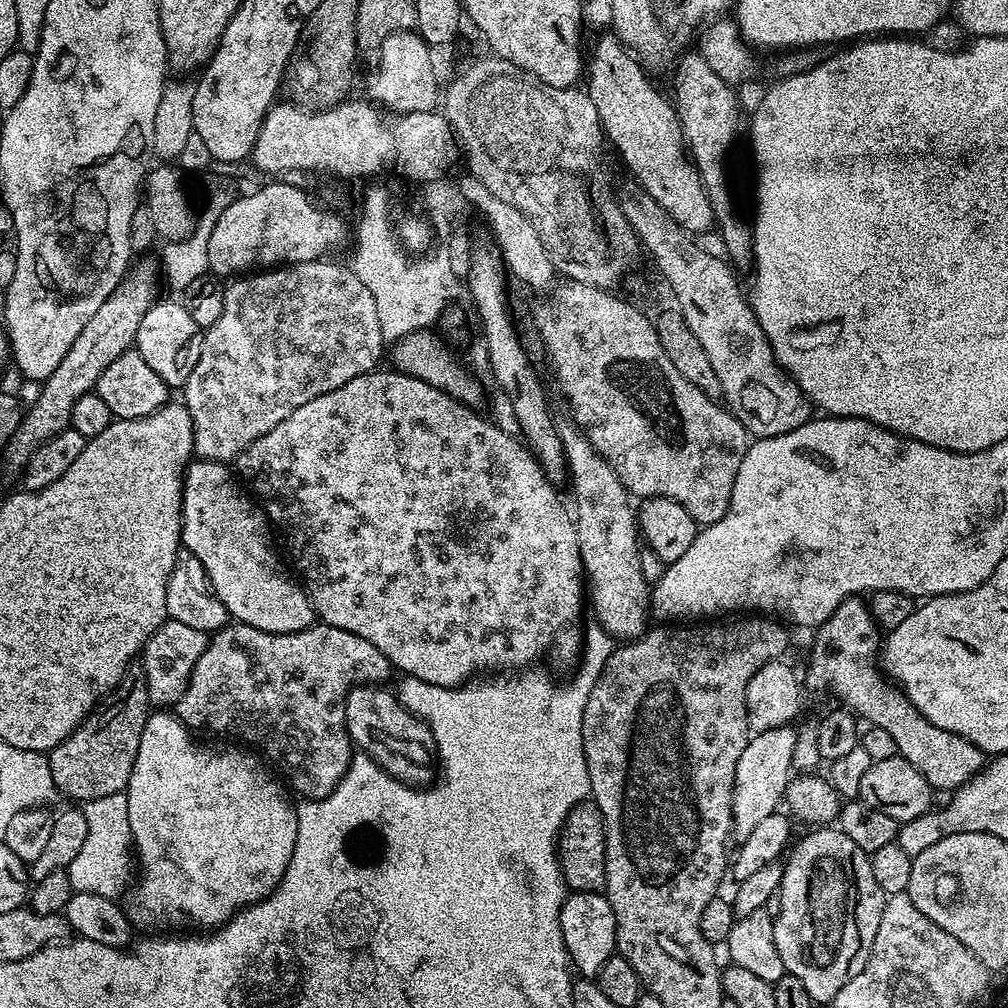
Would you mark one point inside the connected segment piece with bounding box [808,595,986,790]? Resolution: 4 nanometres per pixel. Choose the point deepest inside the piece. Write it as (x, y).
(845, 651)

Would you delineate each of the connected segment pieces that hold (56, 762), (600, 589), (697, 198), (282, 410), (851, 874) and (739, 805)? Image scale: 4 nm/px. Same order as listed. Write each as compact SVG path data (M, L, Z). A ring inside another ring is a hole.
M132 670L124 679L108 693L106 699L97 704L88 716L63 740L47 753L50 774L54 778L54 786L61 797L69 796L72 802L87 802L106 798L110 794L118 794L127 789L130 774L134 770L134 762L138 758L138 746L142 742L142 730L150 715L146 678L143 671Z
M571 419L556 424L557 434L561 438L567 460L567 475L572 476L572 492L576 495L576 508L574 504L574 519L580 557L584 563L584 575L590 585L590 604L596 607L596 616L599 627L603 628L609 636L620 642L631 642L644 635L650 621L650 585L642 574L642 565L639 554L642 549L642 537L636 523L637 509L634 507L633 497L627 488L614 474L614 470L598 454L598 450L586 439L584 433Z
M614 34L600 36L592 52L586 56L586 91L598 110L600 125L607 141L616 146L624 164L633 172L641 188L645 188L689 234L712 228L714 219L710 198L700 172L690 159L673 101L652 85L649 73L633 53Z
M321 258L312 261L302 261L300 264L290 264L287 266L276 266L271 270L260 270L254 274L244 274L233 279L224 289L226 302L222 302L222 315L218 317L218 322L210 326L204 333L202 342L202 354L198 354L198 366L190 373L190 378L185 382L182 389L182 403L187 408L192 418L194 426L194 442L196 443L194 452L201 460L218 460L221 462L235 461L241 452L254 443L258 438L270 434L278 422L290 418L298 406L306 406L310 398L318 398L322 394L330 394L330 390L338 390L350 378L358 378L367 372L377 371L380 355L385 355L386 341L383 338L382 328L378 322L377 307L374 304L374 297L370 290L358 282L355 272L351 267L340 264L327 264L328 260Z
M820 826L810 832L812 833L809 836L801 838L796 849L794 849L794 846L787 853L782 864L784 873L782 874L782 882L778 893L781 898L781 913L775 920L774 942L778 946L778 954L782 954L785 973L794 978L799 978L802 986L806 986L806 994L810 994L810 998L817 1005L827 1005L836 997L838 990L842 990L842 986L846 986L846 982L850 982L850 978L854 978L854 974L858 974L858 970L862 970L862 966L866 966L866 958L870 958L870 950L874 946L874 934L878 934L878 922L882 922L882 910L884 909L886 894L878 886L878 882L874 882L874 870L872 869L869 853L864 852L858 846L854 846L854 842L850 842L850 838L846 838L844 832L832 826Z
M792 726L757 732L749 739L742 758L734 774L734 794L732 795L732 830L737 841L750 838L750 833L758 822L770 818L772 812L781 807L785 799L790 777L793 775L792 759L797 729Z

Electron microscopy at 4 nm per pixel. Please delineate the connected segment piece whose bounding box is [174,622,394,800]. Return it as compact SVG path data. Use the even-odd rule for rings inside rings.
M232 622L209 639L202 658L198 658L198 662L190 674L186 694L182 694L182 698L174 705L174 715L189 730L209 728L212 732L225 732L228 736L237 736L238 739L245 740L248 744L260 744L261 750L280 767L281 773L279 772L279 775L281 777L284 775L288 779L289 785L287 784L287 787L289 789L292 787L304 800L321 800L328 796L334 786L344 777L348 763L354 755L354 745L348 737L348 727L344 721L344 703L348 697L348 692L358 684L383 685L384 679L390 674L393 675L393 672L392 663L386 658L386 654L382 654L382 650L378 650L378 646L370 646L370 642L366 642L366 638L358 638L358 634L338 630L323 622L314 622L306 630L298 630L297 632L267 632L266 630L258 630L249 624Z

